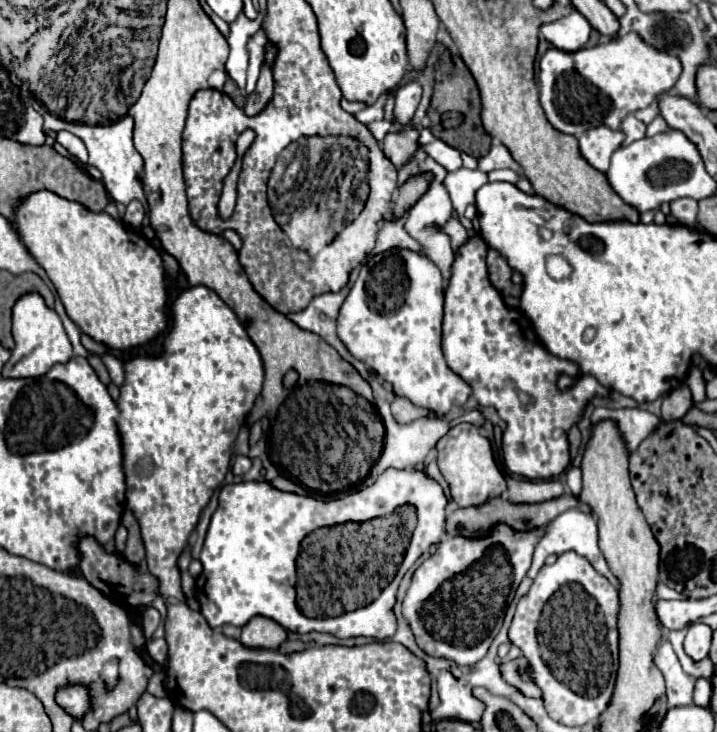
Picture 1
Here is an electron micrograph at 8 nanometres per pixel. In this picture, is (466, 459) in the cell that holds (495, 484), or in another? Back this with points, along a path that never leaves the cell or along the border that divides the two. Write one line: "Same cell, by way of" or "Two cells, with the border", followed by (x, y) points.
Same cell, by way of (480, 476)

